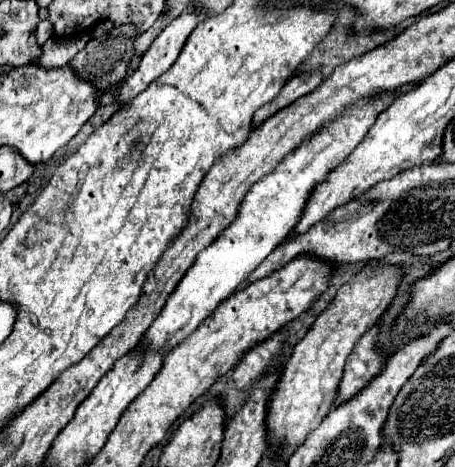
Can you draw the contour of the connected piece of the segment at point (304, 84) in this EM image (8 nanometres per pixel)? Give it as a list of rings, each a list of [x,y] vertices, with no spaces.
[[[312,71],[312,73],[300,73],[294,75],[280,91],[280,95],[276,99],[272,99],[272,103],[266,103],[264,107],[260,107],[252,119],[252,129],[260,127],[268,117],[272,117],[274,113],[278,113],[280,109],[288,107],[290,103],[294,103],[296,99],[300,99],[302,95],[314,91],[314,87],[322,81],[320,71]]]

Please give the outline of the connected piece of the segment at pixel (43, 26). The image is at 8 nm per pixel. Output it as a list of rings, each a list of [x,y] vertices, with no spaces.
[[[40,21],[38,29],[36,29],[36,37],[38,37],[38,45],[44,45],[52,37],[52,23],[50,21]]]

